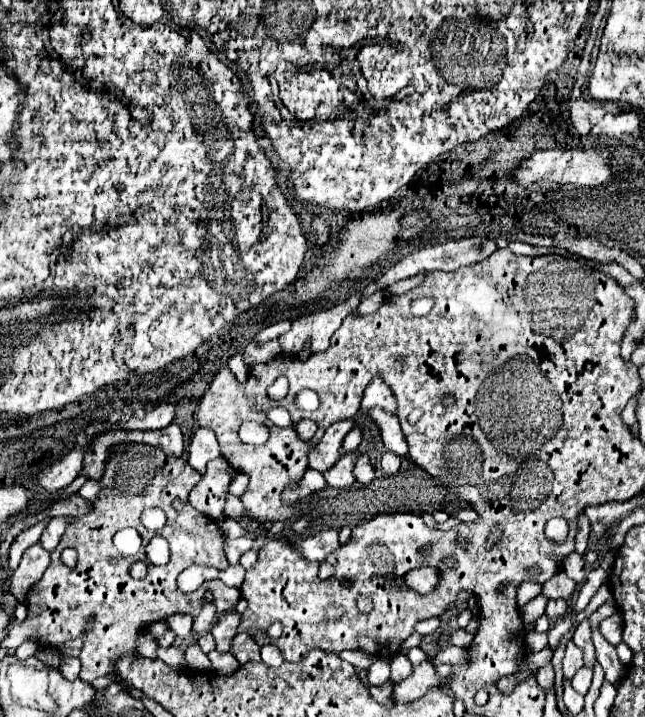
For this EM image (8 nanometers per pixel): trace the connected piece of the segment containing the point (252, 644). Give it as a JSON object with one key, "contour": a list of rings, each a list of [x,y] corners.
{"contour":[[[241,632],[233,638],[233,646],[231,646],[230,652],[239,660],[239,664],[245,664],[249,660],[255,660],[255,662],[261,660],[259,644],[247,632]]]}

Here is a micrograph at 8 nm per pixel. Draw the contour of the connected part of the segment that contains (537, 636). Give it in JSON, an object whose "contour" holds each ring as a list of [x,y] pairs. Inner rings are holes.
{"contour":[[[527,632],[525,644],[527,644],[527,650],[529,650],[529,652],[539,652],[539,650],[543,650],[543,648],[547,646],[547,634]]]}

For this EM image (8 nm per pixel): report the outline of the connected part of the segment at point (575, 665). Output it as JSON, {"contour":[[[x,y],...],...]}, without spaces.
{"contour":[[[569,642],[567,650],[565,650],[565,658],[563,658],[563,674],[565,674],[565,678],[571,680],[573,674],[581,666],[583,666],[583,654],[581,654],[581,650],[573,642]]]}

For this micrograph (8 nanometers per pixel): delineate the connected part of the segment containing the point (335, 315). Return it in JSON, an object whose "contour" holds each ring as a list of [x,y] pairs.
{"contour":[[[353,294],[351,298],[347,298],[345,302],[341,302],[331,310],[313,312],[313,314],[295,318],[291,322],[289,332],[279,336],[281,350],[289,354],[301,354],[303,350],[311,354],[325,352],[329,348],[329,340],[333,332],[341,326],[343,318],[361,304],[361,300],[363,300],[361,294]]]}

